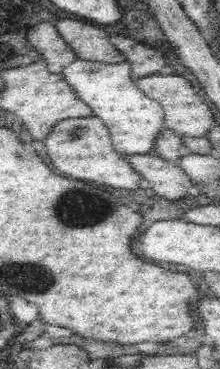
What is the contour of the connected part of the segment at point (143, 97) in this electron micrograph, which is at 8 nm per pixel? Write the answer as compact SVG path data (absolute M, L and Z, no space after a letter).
M78 59L64 68L66 79L76 87L82 100L92 106L94 115L100 117L112 133L116 150L125 155L151 154L160 132L166 129L166 109L158 99L148 97L146 91L132 77L132 63L103 63Z

